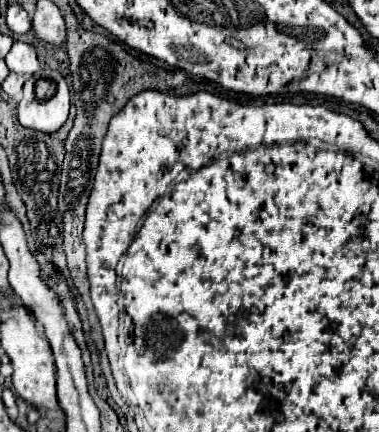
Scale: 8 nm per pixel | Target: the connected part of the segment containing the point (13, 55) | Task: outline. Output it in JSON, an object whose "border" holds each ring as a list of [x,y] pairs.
{"border":[[[15,42],[9,50],[9,54],[5,56],[5,62],[7,62],[11,72],[25,74],[27,78],[39,70],[35,48],[31,44],[25,44],[25,42]]]}

